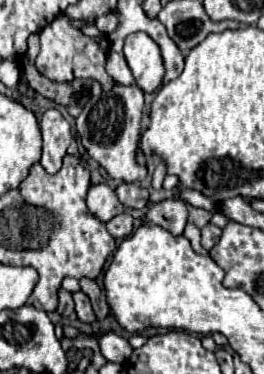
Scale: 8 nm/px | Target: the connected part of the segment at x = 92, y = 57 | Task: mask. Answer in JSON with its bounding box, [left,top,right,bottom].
[36,16,114,92]

